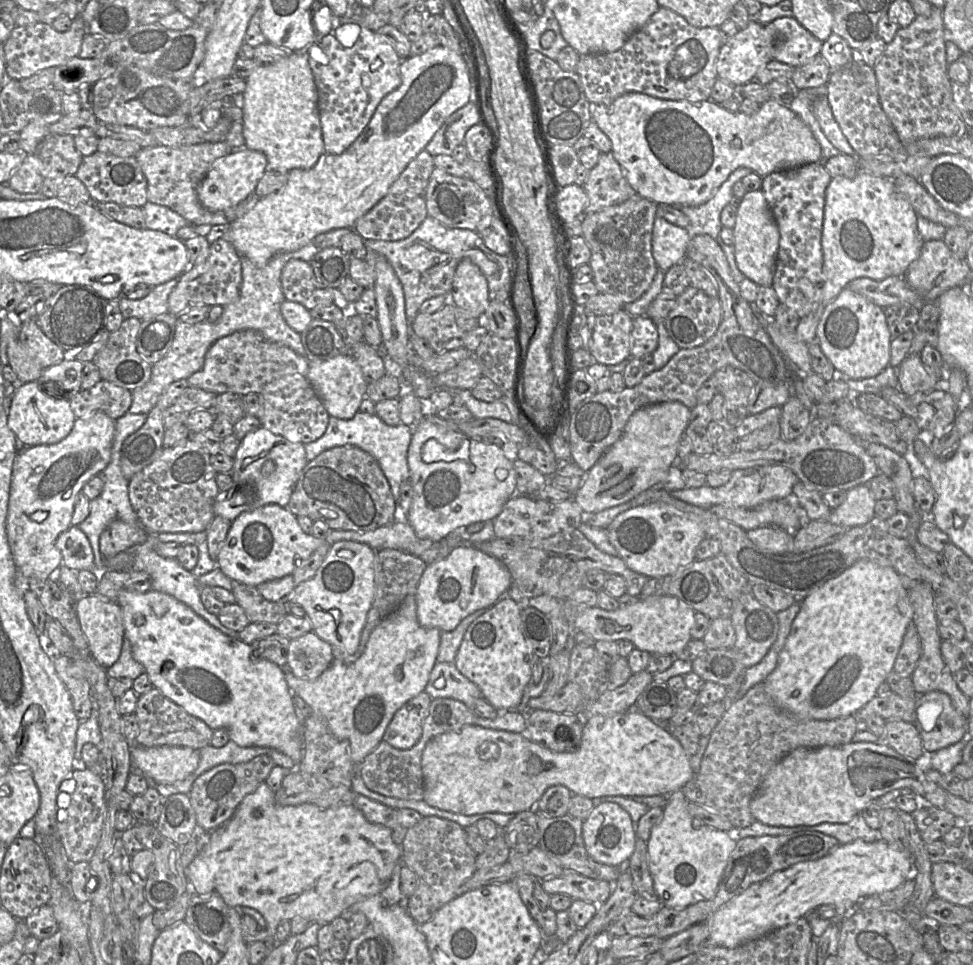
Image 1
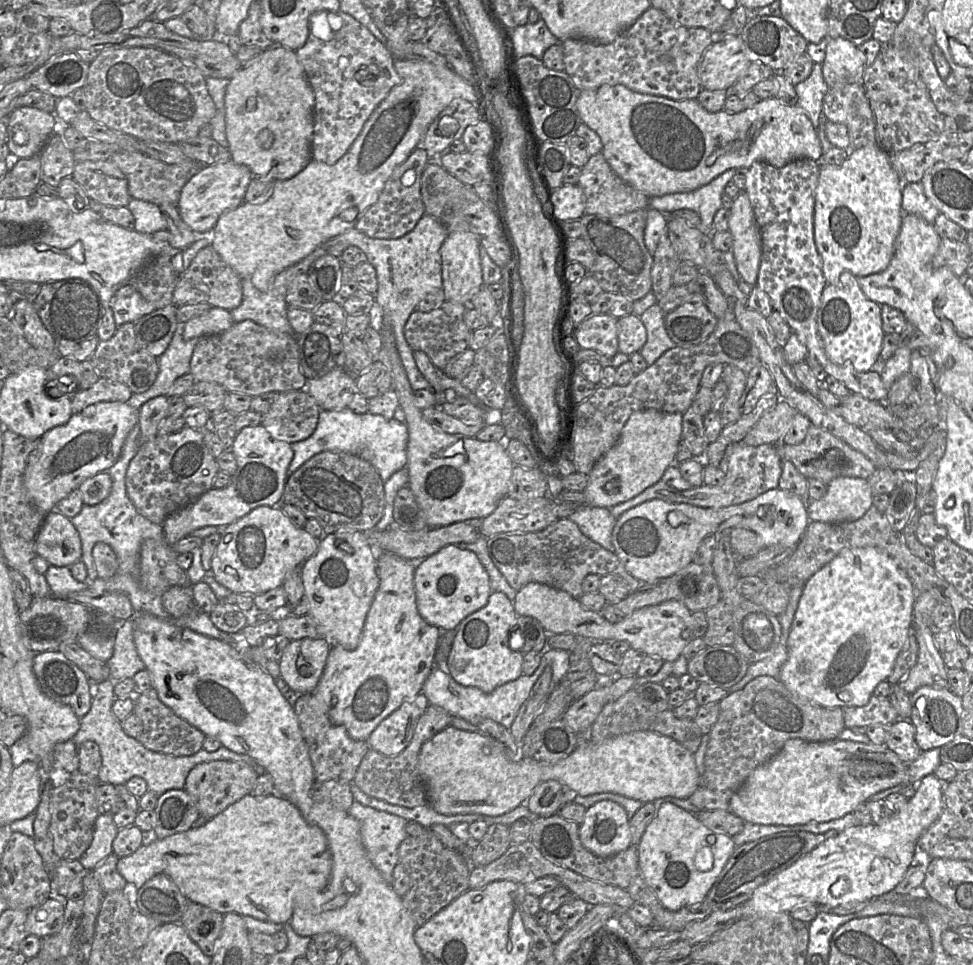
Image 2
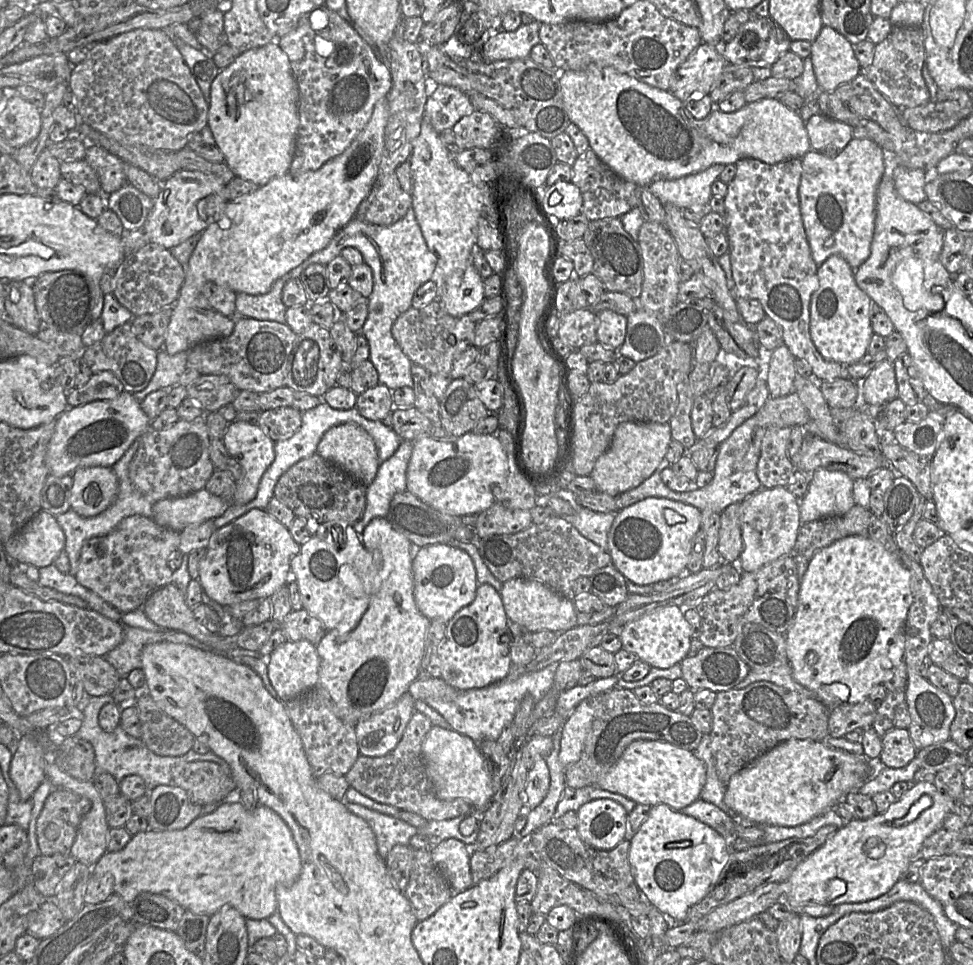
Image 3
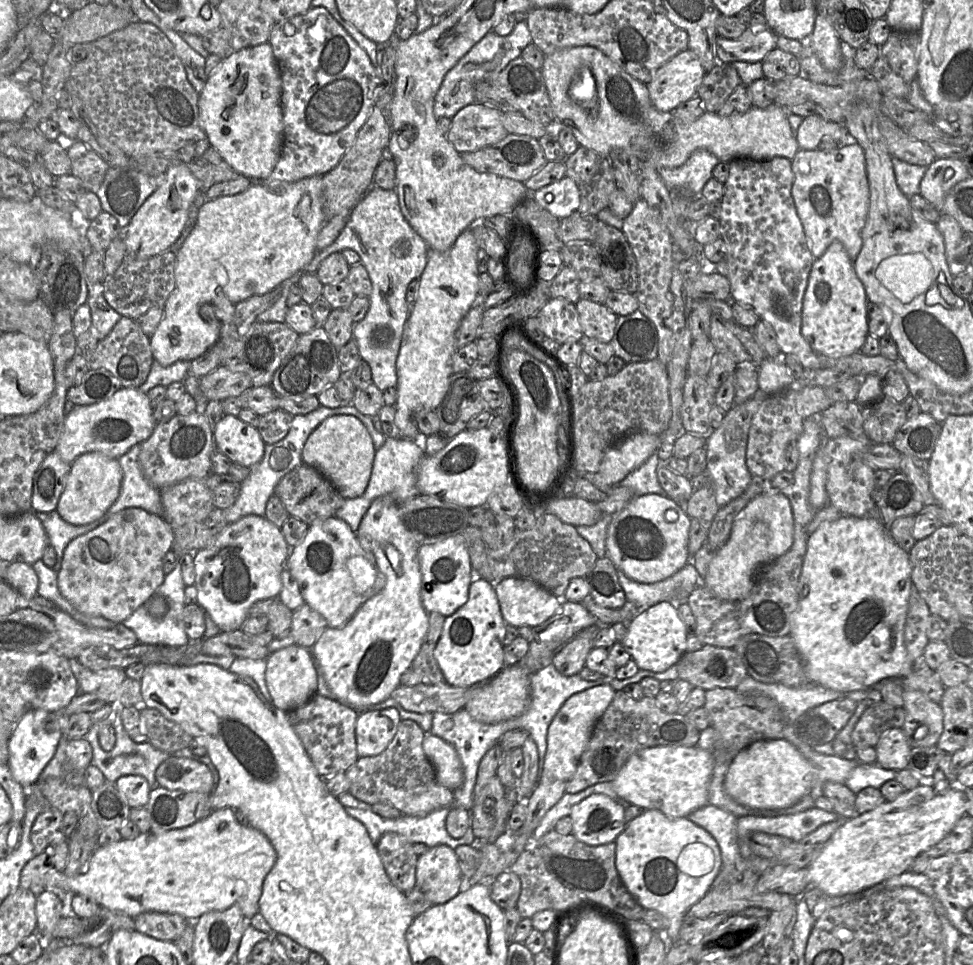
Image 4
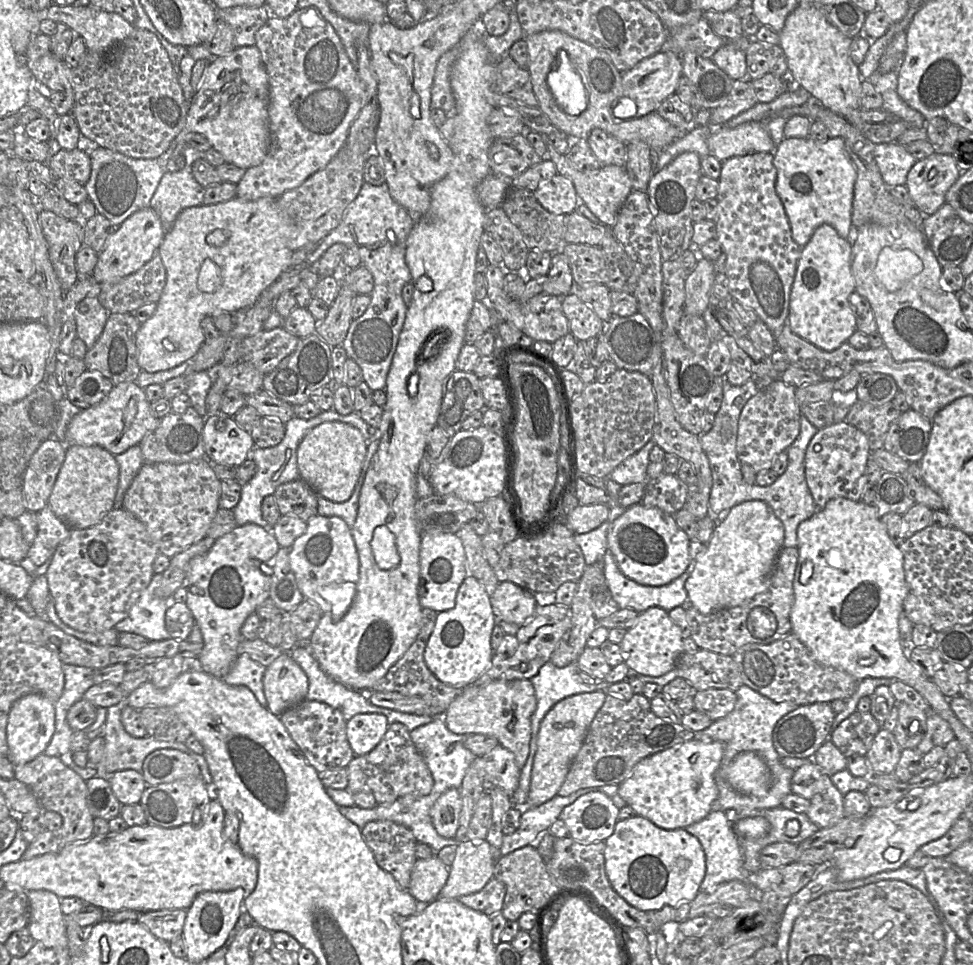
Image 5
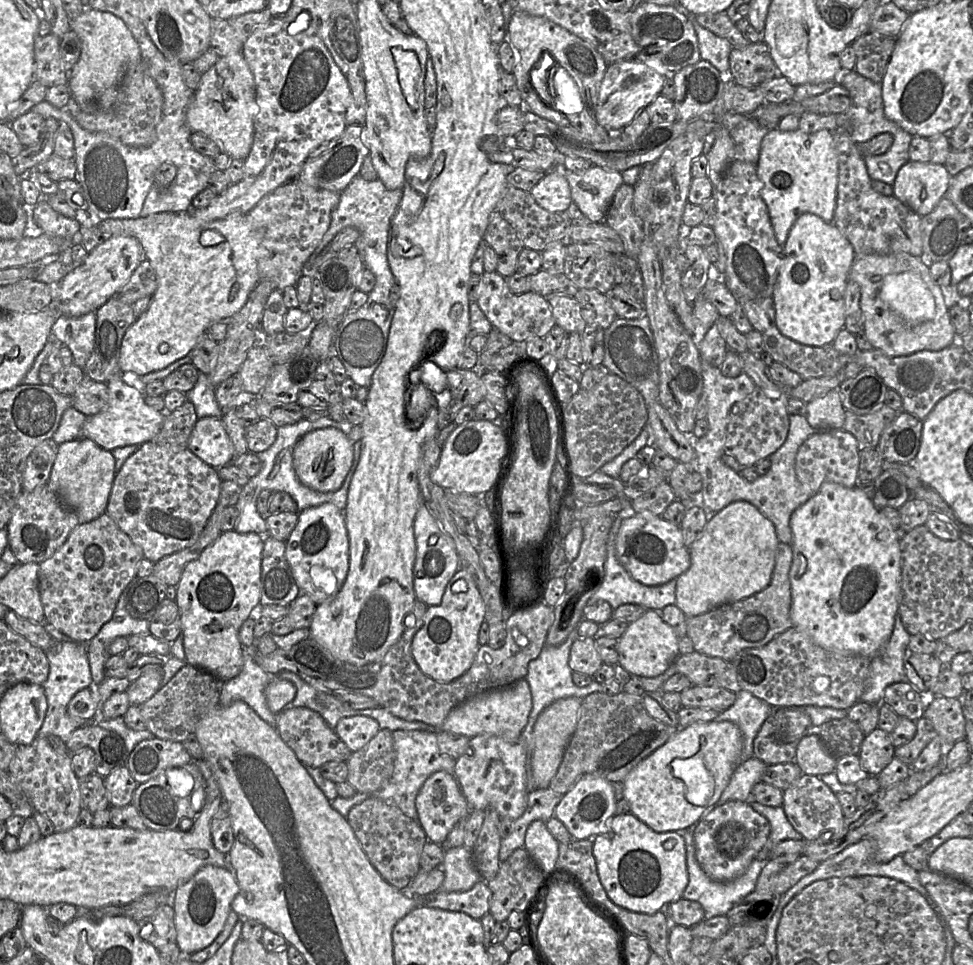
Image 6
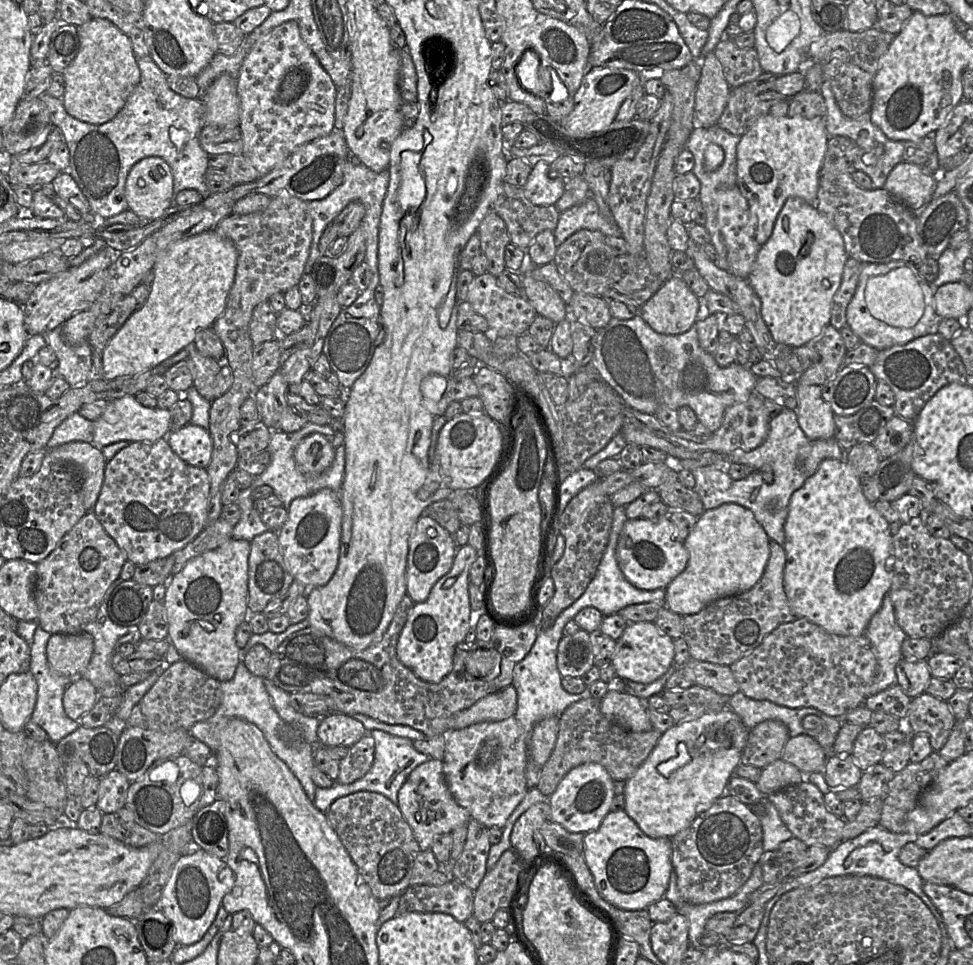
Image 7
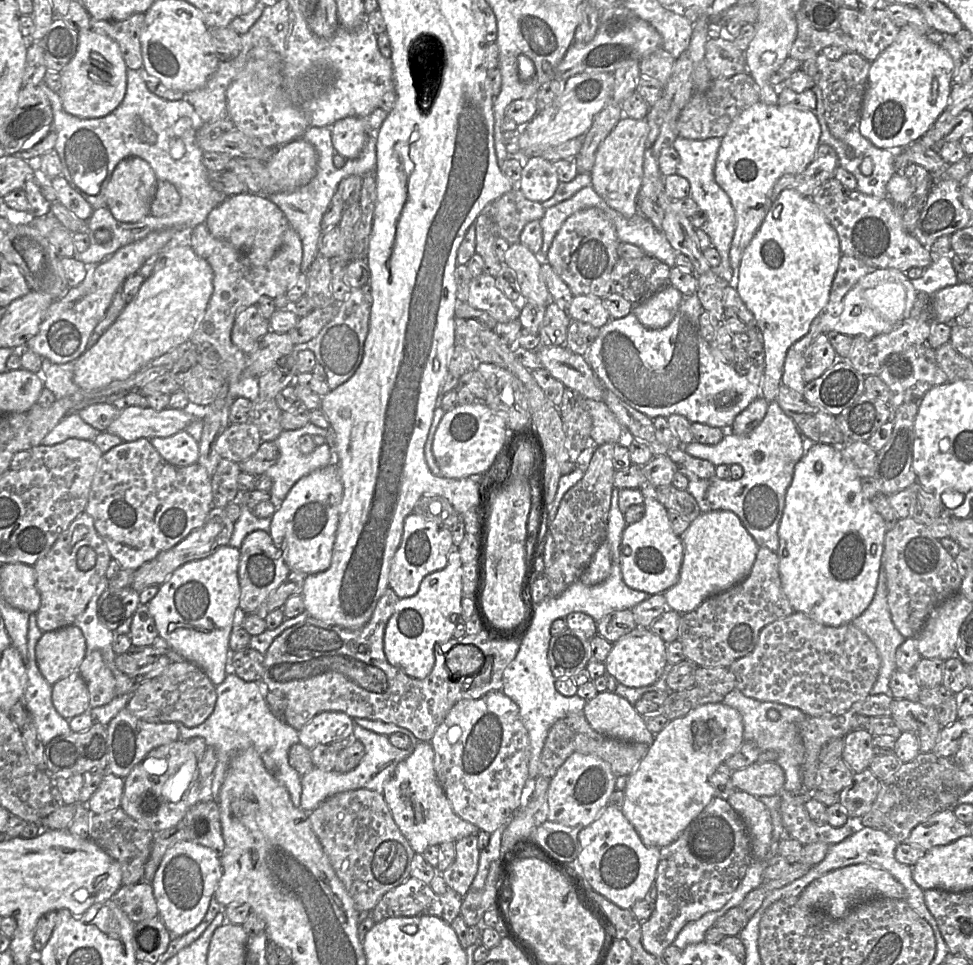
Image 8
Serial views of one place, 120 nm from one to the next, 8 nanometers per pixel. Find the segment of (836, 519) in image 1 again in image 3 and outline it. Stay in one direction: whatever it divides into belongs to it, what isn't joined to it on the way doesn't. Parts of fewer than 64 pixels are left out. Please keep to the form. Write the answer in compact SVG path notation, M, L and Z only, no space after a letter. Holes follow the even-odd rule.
M818 468L805 496L800 500L802 523L840 516L856 504L853 498L854 480L846 473L837 470Z

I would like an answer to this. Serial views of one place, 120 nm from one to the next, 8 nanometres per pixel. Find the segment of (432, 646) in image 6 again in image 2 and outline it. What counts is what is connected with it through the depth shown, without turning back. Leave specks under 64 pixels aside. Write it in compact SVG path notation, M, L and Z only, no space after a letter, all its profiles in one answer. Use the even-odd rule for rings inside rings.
M493 591L483 608L461 621L447 659L447 672L458 684L489 693L523 674L524 653L512 650L509 644L510 633L518 629L518 616L508 597Z

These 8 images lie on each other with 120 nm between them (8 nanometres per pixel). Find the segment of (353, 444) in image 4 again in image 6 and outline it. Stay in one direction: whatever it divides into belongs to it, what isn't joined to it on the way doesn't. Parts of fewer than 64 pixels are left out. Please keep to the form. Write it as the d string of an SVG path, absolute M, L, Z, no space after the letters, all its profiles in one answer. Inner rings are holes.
M317 429L302 437L294 448L293 467L299 481L318 492L334 492L341 488L354 459L353 443L339 429Z

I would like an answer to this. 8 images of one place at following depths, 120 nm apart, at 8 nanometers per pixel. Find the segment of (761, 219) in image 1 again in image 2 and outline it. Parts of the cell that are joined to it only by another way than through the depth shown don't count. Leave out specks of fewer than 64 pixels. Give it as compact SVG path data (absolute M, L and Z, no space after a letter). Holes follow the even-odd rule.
M740 191L739 195L734 199L733 206L730 209L728 230L733 237L731 251L735 258L737 270L745 282L755 286L762 256L762 240L749 196L744 191Z

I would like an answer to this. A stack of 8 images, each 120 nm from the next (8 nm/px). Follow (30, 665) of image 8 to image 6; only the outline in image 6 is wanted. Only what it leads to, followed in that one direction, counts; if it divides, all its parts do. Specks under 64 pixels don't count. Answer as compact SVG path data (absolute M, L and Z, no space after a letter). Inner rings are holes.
M55 640L53 646L45 651L50 670L48 678L42 686L45 691L48 707L37 737L45 738L52 734L58 736L66 743L76 729L86 724L87 721L78 721L72 718L67 711L68 703L72 697L78 691L93 685L86 644L75 641Z

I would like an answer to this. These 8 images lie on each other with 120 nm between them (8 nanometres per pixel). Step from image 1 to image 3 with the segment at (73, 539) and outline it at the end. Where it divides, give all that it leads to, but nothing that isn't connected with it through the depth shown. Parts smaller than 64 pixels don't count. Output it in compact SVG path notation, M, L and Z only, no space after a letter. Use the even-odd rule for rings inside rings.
M41 510L4 544L4 549L12 562L42 568L53 564L64 551L65 534L56 516Z

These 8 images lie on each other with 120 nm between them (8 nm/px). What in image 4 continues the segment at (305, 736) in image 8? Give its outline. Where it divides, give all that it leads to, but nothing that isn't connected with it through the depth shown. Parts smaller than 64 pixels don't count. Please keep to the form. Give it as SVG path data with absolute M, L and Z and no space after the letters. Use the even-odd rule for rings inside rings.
M395 707L360 712L355 725L358 757L382 753L393 739L401 721Z

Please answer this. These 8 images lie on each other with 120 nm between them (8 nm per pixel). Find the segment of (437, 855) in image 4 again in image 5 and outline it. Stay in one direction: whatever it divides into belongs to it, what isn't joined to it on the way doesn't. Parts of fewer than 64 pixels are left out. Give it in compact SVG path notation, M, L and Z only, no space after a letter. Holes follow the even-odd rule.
M434 854L428 859L418 859L411 873L408 892L420 903L436 900L447 882L449 867Z

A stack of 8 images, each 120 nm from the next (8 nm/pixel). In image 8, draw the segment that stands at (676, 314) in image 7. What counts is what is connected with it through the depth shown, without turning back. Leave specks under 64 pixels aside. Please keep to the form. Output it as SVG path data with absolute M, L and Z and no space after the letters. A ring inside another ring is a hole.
M667 284L646 301L634 305L632 312L645 327L662 329L675 317L682 298L677 288Z

